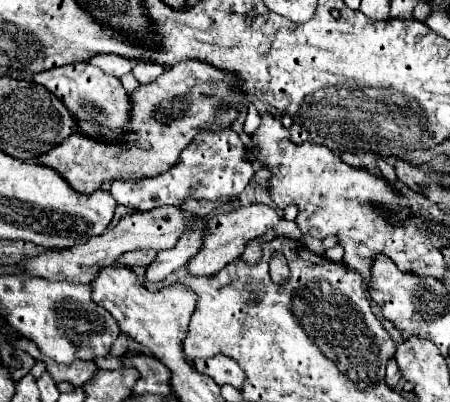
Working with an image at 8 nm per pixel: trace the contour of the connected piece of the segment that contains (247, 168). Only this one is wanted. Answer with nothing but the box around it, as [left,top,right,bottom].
[111,128,255,210]

